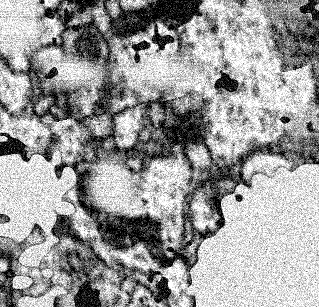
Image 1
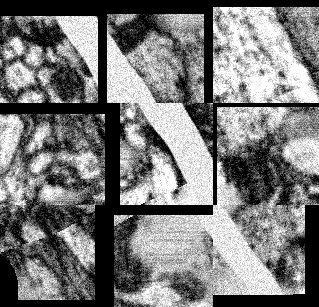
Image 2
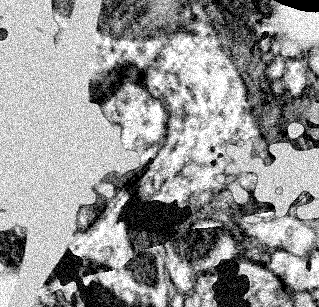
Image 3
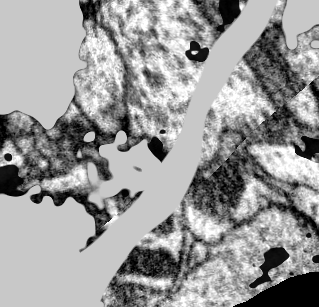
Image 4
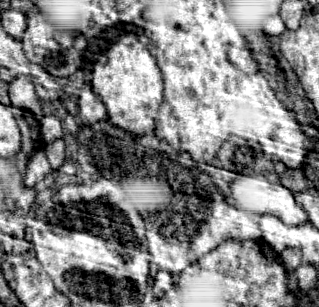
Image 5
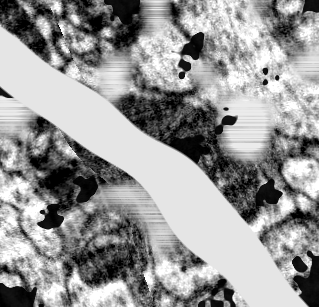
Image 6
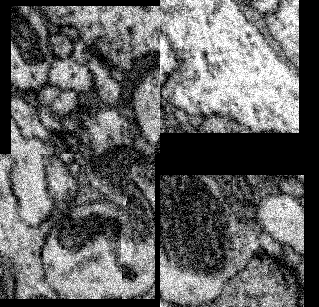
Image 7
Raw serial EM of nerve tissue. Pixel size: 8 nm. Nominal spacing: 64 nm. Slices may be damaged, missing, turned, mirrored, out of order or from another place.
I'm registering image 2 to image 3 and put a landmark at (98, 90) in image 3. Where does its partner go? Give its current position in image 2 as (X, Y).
(127, 40)

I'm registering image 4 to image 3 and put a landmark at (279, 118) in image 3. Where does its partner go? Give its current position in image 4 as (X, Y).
(268, 52)

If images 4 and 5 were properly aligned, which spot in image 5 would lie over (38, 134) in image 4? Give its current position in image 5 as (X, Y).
(67, 144)

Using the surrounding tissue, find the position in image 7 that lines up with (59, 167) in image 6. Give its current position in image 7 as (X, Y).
(70, 135)

